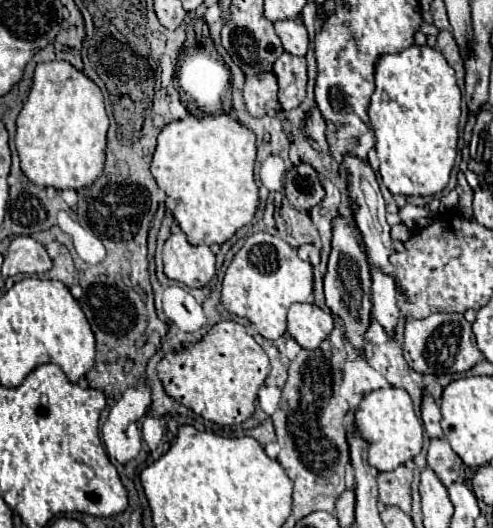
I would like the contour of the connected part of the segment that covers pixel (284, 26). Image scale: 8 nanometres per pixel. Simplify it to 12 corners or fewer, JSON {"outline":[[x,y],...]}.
{"outline":[[297,19],[275,21],[287,53],[305,55],[309,35]]}

